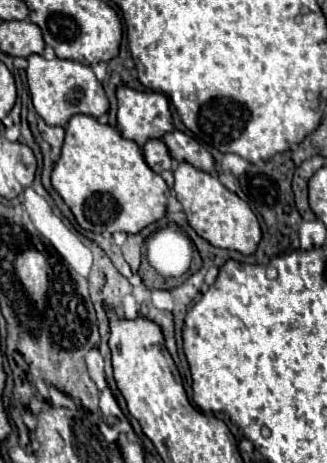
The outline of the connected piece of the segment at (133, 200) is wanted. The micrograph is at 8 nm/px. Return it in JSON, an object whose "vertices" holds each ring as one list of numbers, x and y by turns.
{"vertices":[[85,114,73,116,65,126,65,142,53,166,51,184,71,208,77,224,95,234,105,230,111,234,139,234,145,226,165,216,169,196,165,180,145,164,135,142]]}

